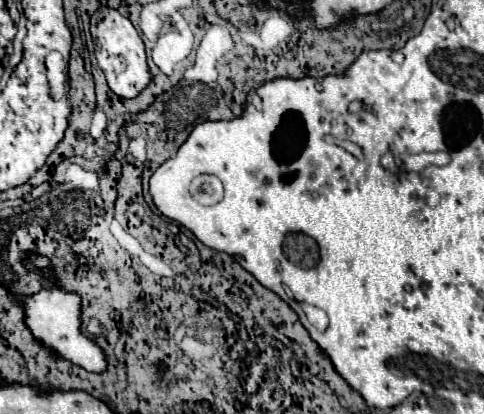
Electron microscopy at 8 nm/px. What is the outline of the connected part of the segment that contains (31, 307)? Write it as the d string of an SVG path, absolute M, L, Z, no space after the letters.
M54 280L42 286L42 290L34 296L22 296L20 298L24 310L26 310L26 326L32 330L32 334L44 342L44 346L52 348L60 358L66 358L90 372L102 372L106 370L106 358L104 352L96 346L96 342L82 334L80 330L80 296L78 294L66 294L62 288L56 286Z

